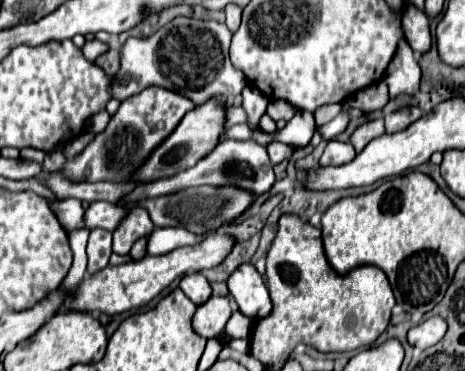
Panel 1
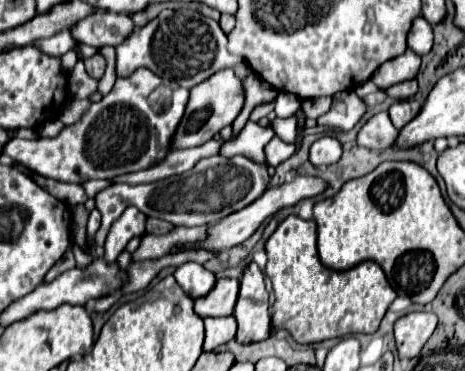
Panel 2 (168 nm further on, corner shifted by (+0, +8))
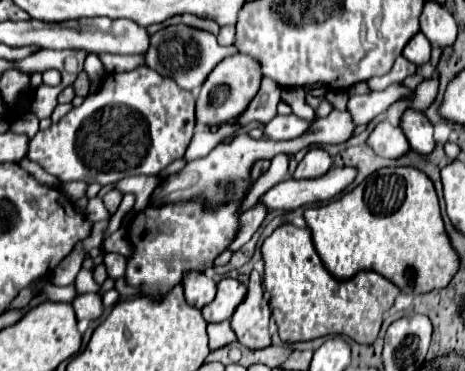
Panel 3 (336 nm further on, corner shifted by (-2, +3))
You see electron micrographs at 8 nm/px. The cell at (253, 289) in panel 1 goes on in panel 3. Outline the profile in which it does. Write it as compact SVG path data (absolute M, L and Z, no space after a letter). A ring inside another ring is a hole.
M252 271L250 283L248 283L248 295L242 301L242 305L238 305L230 321L238 341L250 349L268 347L270 345L270 333L268 333L270 315L272 311L268 301L264 299L260 273Z

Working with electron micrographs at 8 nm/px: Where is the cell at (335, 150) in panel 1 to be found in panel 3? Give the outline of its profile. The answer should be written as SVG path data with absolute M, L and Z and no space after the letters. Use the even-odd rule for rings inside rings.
M312 147L304 159L298 163L296 171L294 171L294 177L296 179L314 179L314 177L320 177L324 173L328 173L328 169L332 167L332 157L320 149L320 147Z

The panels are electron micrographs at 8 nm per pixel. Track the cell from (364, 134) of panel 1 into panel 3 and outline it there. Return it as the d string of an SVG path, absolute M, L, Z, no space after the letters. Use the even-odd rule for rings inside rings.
M382 121L374 127L366 145L370 149L374 149L376 155L388 157L388 159L398 159L410 149L410 143L406 141L402 129L390 125L388 121Z

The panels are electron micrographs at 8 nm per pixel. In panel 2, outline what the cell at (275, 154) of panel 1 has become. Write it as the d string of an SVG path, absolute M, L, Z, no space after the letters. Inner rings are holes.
M272 138L268 142L268 146L264 148L264 154L266 154L266 164L260 164L260 166L220 164L220 162L208 162L208 158L204 158L192 170L178 174L178 176L170 176L170 178L164 178L164 180L158 180L158 182L138 184L138 186L112 184L112 186L104 188L102 192L96 194L96 208L102 214L100 232L96 232L96 244L104 242L112 222L116 218L120 218L120 214L132 204L136 208L140 208L140 212L144 212L146 216L166 220L174 226L214 224L222 218L226 218L228 214L242 210L244 206L252 204L256 200L256 196L260 196L266 190L266 184L268 184L268 178L270 178L266 168L278 166L280 162L290 158L294 154L294 146L286 144L280 138Z

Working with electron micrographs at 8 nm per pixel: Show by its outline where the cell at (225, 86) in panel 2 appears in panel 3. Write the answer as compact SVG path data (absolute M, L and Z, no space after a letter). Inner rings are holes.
M242 53L226 57L222 63L216 65L216 69L208 75L204 85L200 87L200 93L196 99L196 125L220 127L230 119L236 119L248 107L252 97L258 93L260 79L262 79L262 73L258 69L258 63L254 63L252 57L246 57Z

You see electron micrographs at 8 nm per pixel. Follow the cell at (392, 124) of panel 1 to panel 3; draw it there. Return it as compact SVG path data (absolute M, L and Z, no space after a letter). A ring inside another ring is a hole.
M408 109L400 117L400 127L402 133L406 135L410 147L422 155L428 155L434 149L434 137L432 137L432 123L422 111Z

